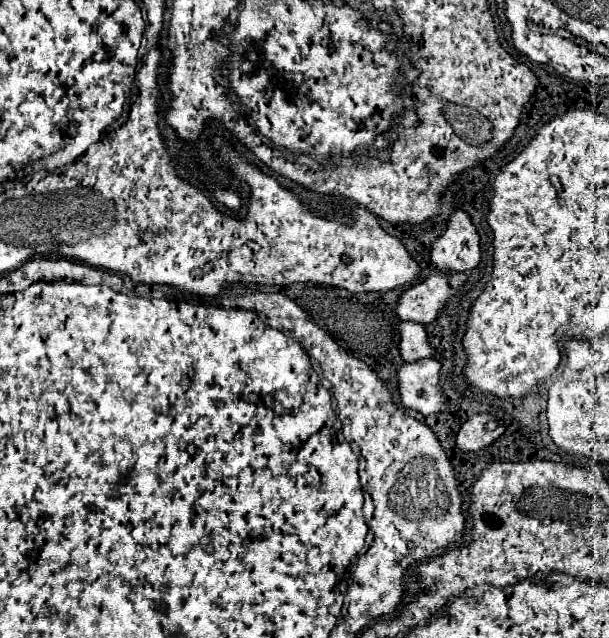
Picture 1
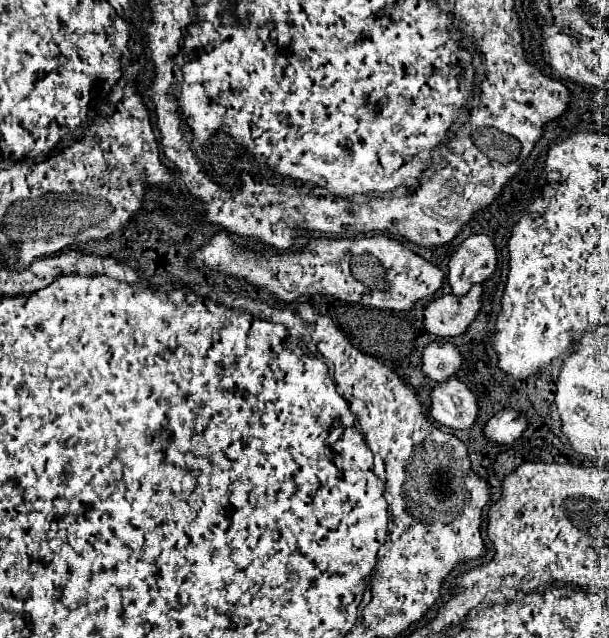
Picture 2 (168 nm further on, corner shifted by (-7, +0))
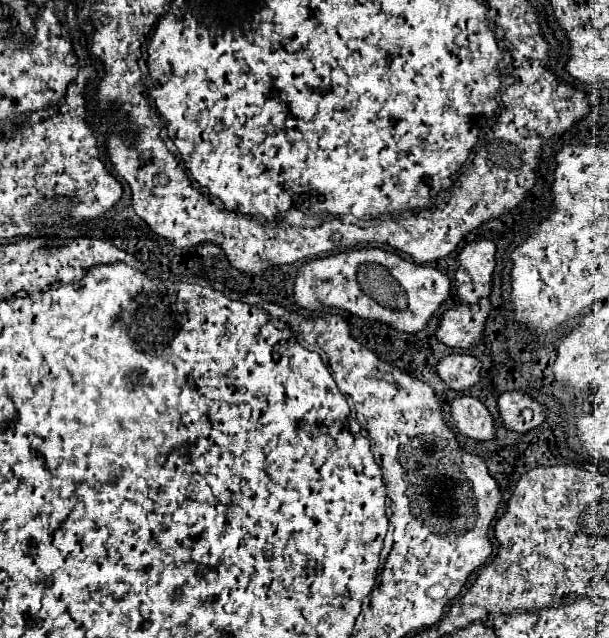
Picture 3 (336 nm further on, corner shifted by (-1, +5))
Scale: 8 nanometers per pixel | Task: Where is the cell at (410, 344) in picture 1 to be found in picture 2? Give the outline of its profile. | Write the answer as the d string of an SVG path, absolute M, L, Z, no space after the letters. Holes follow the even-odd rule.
M439 339L423 347L421 361L423 361L421 365L423 375L427 375L433 381L443 381L457 373L457 369L463 363L463 357L453 343Z

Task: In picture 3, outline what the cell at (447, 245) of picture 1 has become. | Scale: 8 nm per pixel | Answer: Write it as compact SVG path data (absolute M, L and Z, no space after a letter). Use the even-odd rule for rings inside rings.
M477 240L469 242L463 252L459 254L459 268L455 274L457 294L467 304L477 304L481 298L489 298L493 290L493 272L495 272L495 244L491 240Z

